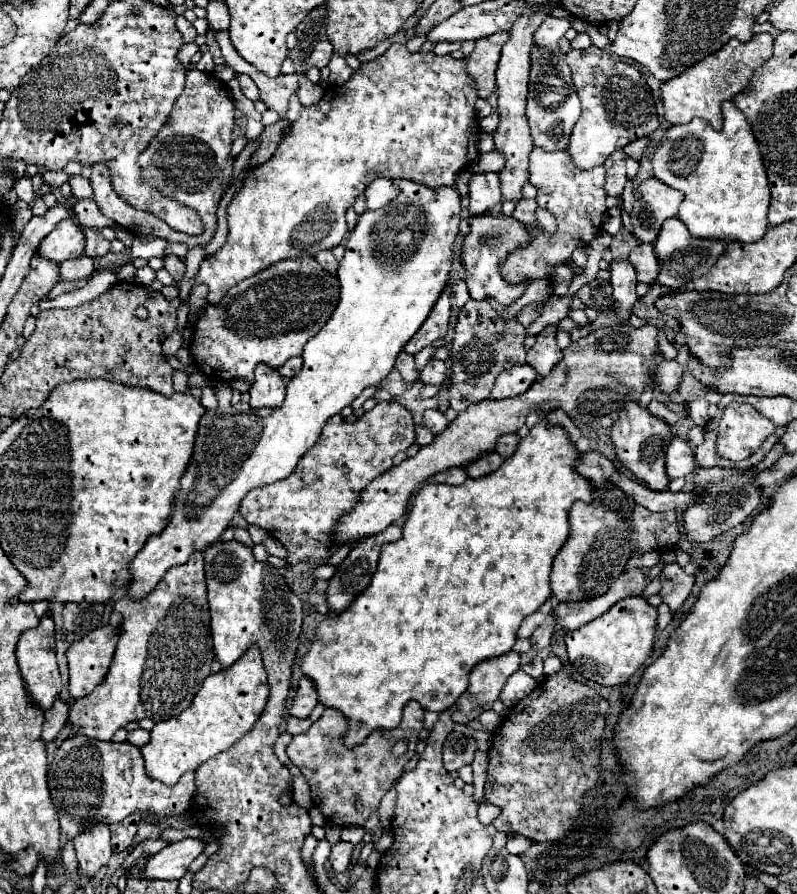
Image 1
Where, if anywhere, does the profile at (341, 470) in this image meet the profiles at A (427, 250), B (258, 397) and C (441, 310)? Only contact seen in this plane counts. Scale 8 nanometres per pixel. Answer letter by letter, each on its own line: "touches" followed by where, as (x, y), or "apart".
A: touches (294, 469)
B: apart
C: apart

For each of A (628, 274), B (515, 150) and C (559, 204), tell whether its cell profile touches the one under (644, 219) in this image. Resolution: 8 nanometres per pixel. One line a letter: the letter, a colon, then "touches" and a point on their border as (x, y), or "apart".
A: apart
B: apart
C: apart

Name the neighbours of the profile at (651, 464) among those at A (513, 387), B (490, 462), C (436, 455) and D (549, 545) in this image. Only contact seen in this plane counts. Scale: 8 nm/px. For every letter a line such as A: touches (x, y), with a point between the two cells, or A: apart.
A: apart
B: apart
C: touches (623, 404)
D: apart

